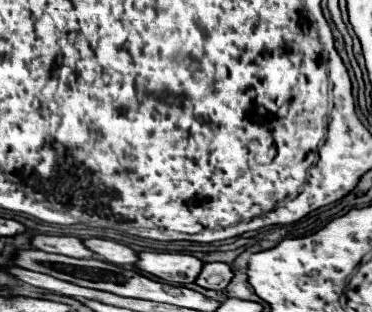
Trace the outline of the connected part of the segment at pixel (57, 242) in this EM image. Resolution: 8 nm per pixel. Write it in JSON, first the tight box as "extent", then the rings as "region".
{"extent":[31,235,93,259],"region":[[[35,235],[35,237],[31,237],[31,245],[35,249],[47,251],[47,253],[59,253],[59,255],[77,257],[77,259],[89,259],[93,255],[93,253],[89,253],[89,249],[85,249],[85,245],[81,245],[81,239],[71,237],[71,235],[63,235],[63,237]]]}

